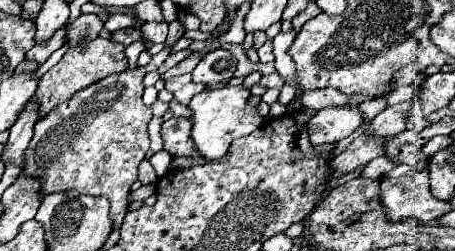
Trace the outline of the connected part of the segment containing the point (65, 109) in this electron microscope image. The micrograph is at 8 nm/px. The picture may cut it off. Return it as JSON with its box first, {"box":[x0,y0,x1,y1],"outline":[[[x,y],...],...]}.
{"box":[22,46,170,228],"outline":[[[170,46],[152,56],[146,66],[128,68],[112,74],[98,84],[74,94],[68,102],[56,106],[34,126],[34,138],[26,150],[22,168],[42,184],[42,196],[50,192],[78,190],[90,196],[108,196],[114,228],[122,226],[126,216],[126,198],[138,180],[138,166],[150,148],[148,122],[152,110],[142,102],[144,76],[158,70],[170,56]]]}

